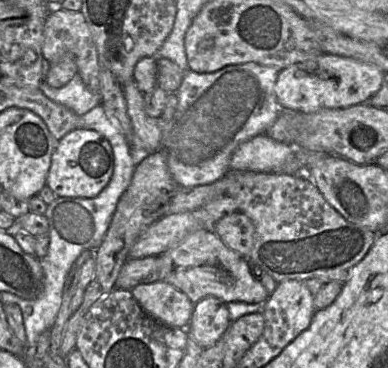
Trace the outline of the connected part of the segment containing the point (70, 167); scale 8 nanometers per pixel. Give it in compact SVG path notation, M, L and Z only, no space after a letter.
M76 128L58 140L51 156L46 186L58 197L94 198L108 185L113 168L110 142L97 131Z

